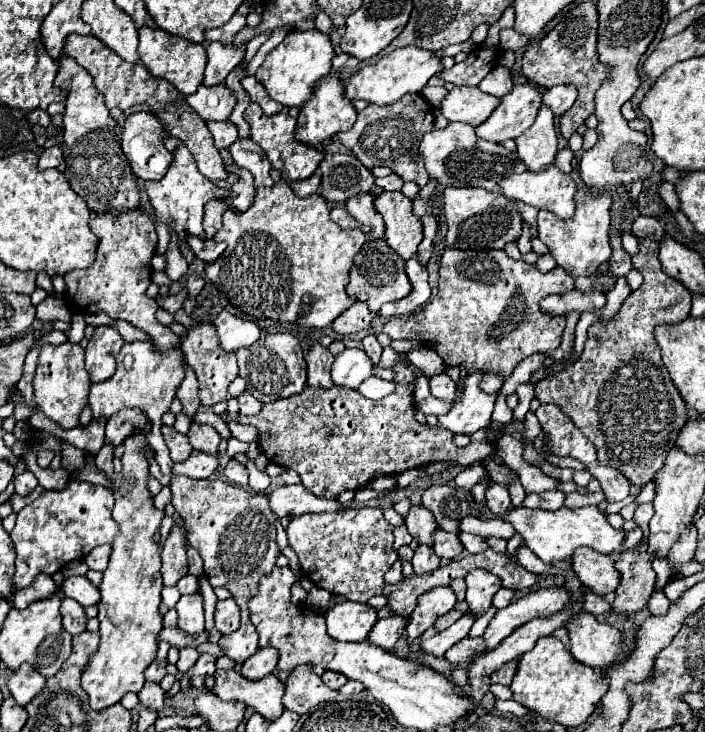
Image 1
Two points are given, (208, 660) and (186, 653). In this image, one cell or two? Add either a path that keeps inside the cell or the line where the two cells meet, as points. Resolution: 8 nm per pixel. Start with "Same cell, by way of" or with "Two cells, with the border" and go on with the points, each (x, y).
Two cells, with the border (184, 673), (188, 672), (188, 670), (190, 670), (190, 668), (192, 668), (192, 666), (196, 664), (198, 658), (201, 655)

